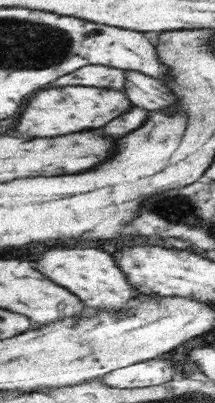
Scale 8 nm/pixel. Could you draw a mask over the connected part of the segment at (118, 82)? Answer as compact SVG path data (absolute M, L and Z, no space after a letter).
M88 65L64 75L52 83L50 87L66 87L66 85L86 85L86 87L108 87L108 89L118 89L124 91L127 83L127 71L116 67L106 67L106 65Z

